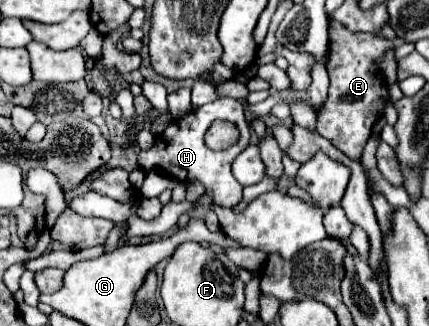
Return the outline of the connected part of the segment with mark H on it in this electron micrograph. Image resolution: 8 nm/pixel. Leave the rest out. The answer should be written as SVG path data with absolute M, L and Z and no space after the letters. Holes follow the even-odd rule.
M215 99L213 103L207 103L199 109L189 111L185 117L181 119L173 119L171 125L167 125L167 129L163 131L163 135L155 137L155 143L151 149L141 151L137 155L137 163L139 169L147 175L151 171L165 171L167 175L171 175L177 181L199 181L205 187L205 193L213 197L213 205L219 207L233 207L241 201L241 191L243 187L237 183L237 179L231 173L231 163L233 159L249 145L251 139L251 129L243 111L241 101L237 99ZM213 119L229 119L233 123L237 123L239 131L241 131L241 139L235 147L227 149L227 151L211 151L203 137L205 137L205 129L213 123ZM167 129L175 129L175 131L167 131Z

